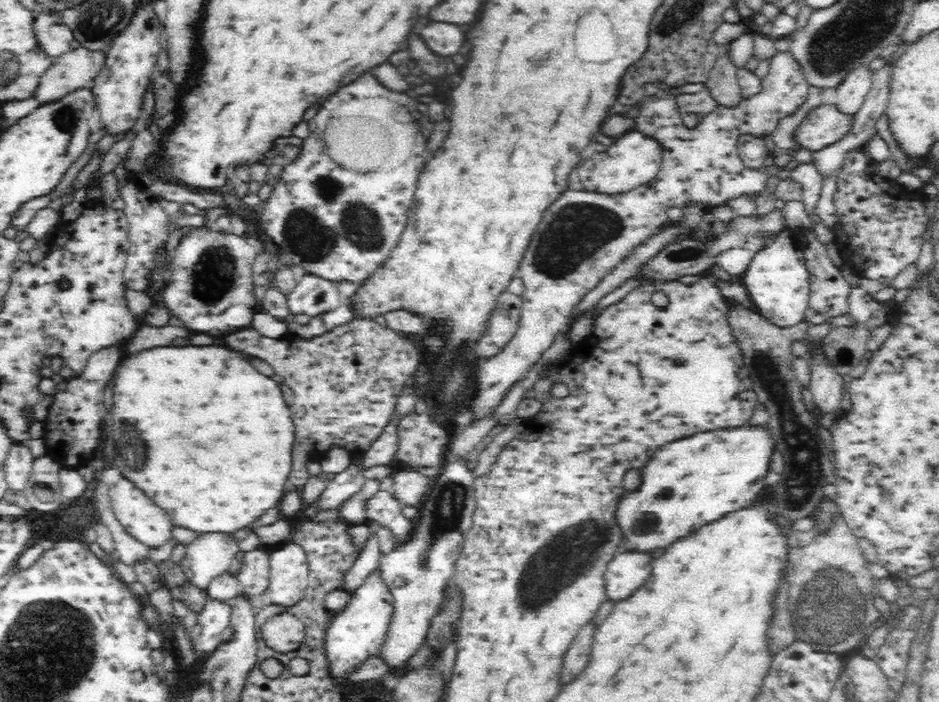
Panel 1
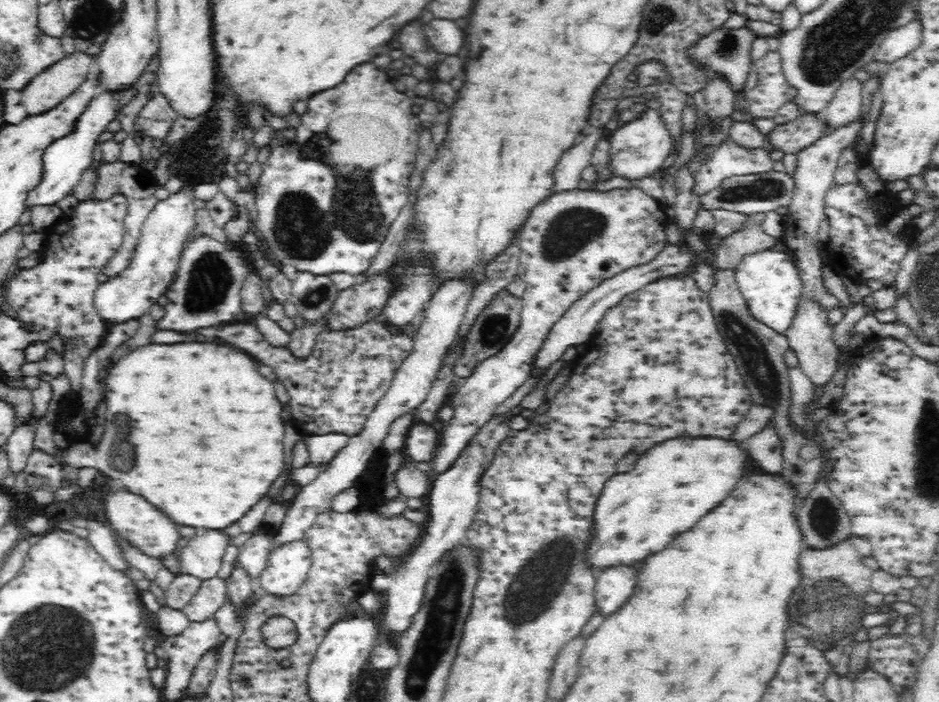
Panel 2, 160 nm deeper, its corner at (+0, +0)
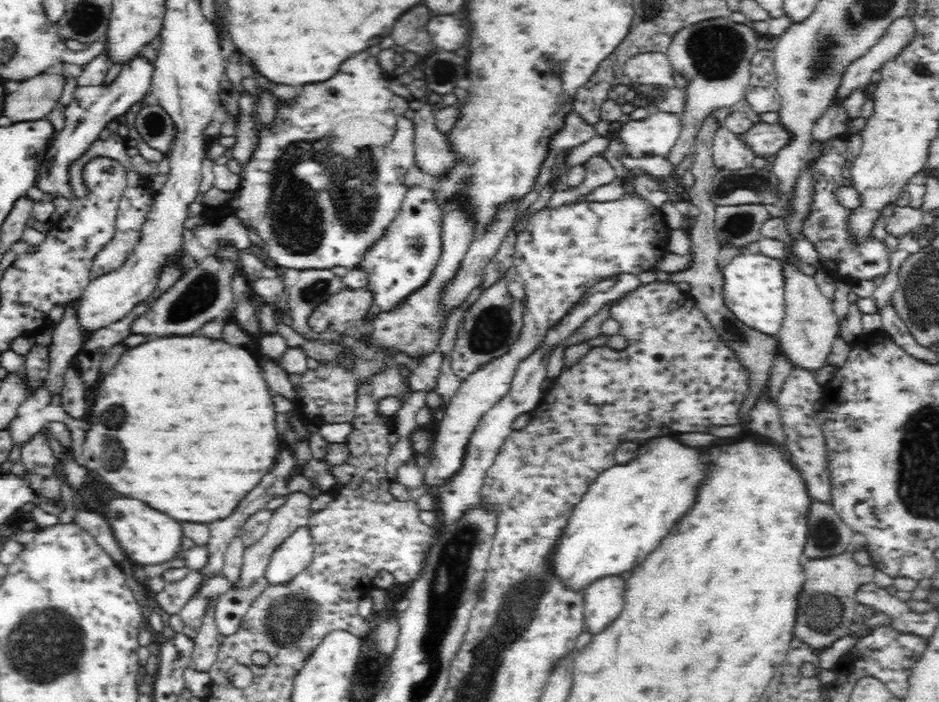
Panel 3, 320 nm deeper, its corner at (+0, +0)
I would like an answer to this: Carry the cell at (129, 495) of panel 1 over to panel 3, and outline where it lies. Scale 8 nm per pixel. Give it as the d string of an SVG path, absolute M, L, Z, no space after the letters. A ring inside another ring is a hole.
M114 498L108 502L108 510L104 518L116 537L116 546L124 549L128 560L132 561L135 566L162 564L182 553L180 544L182 544L183 530L180 524L172 520L170 516L150 508L142 500Z

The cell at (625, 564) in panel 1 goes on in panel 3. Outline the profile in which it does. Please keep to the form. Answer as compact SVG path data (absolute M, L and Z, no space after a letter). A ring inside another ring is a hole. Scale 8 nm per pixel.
M608 575L592 581L584 590L584 615L587 630L604 630L624 608L626 580L620 575Z

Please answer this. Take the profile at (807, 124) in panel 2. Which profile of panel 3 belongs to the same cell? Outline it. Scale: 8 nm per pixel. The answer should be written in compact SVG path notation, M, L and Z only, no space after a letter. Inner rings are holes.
M754 122L746 134L740 134L738 137L744 139L744 143L748 143L758 156L766 157L776 155L788 144L792 144L794 133L781 122L774 124Z

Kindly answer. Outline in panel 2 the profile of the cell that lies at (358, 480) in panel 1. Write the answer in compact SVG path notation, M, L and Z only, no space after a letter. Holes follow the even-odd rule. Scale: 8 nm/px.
M449 281L440 285L440 288L433 292L433 296L423 312L424 320L420 322L415 333L411 336L414 346L412 354L396 370L388 392L382 396L376 410L366 420L364 430L356 438L349 438L348 444L338 452L338 456L328 464L328 468L320 472L318 478L306 486L302 486L291 503L287 504L282 528L280 528L280 532L274 534L274 544L281 545L302 539L303 532L310 528L315 517L331 510L333 499L338 494L358 485L360 476L366 471L367 465L375 459L381 449L382 441L388 436L390 424L404 414L413 414L417 406L426 400L433 380L437 377L442 366L443 357L456 340L473 289L474 287L470 283Z

